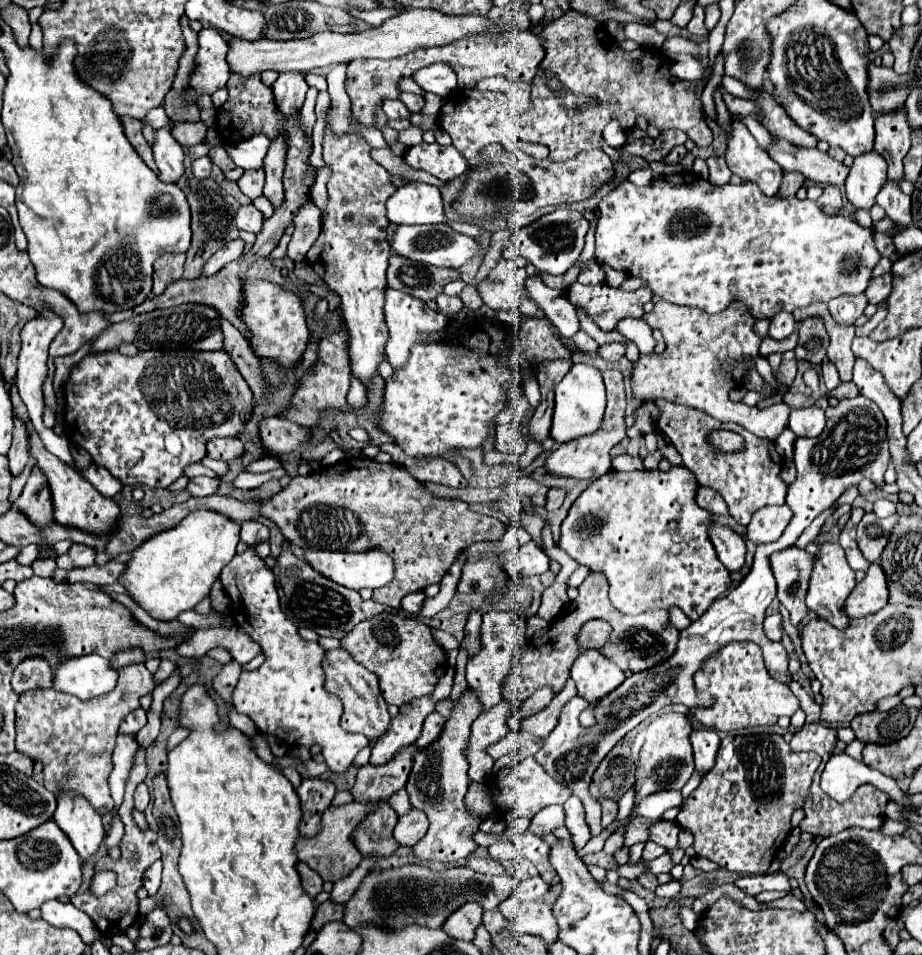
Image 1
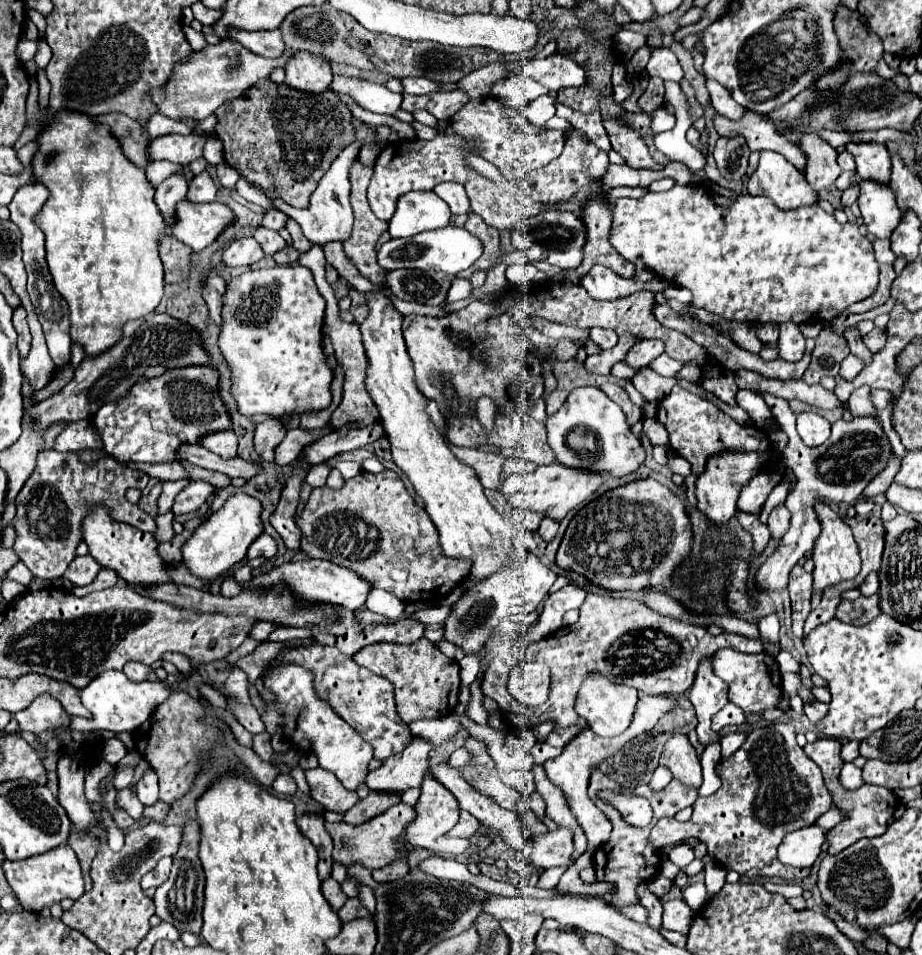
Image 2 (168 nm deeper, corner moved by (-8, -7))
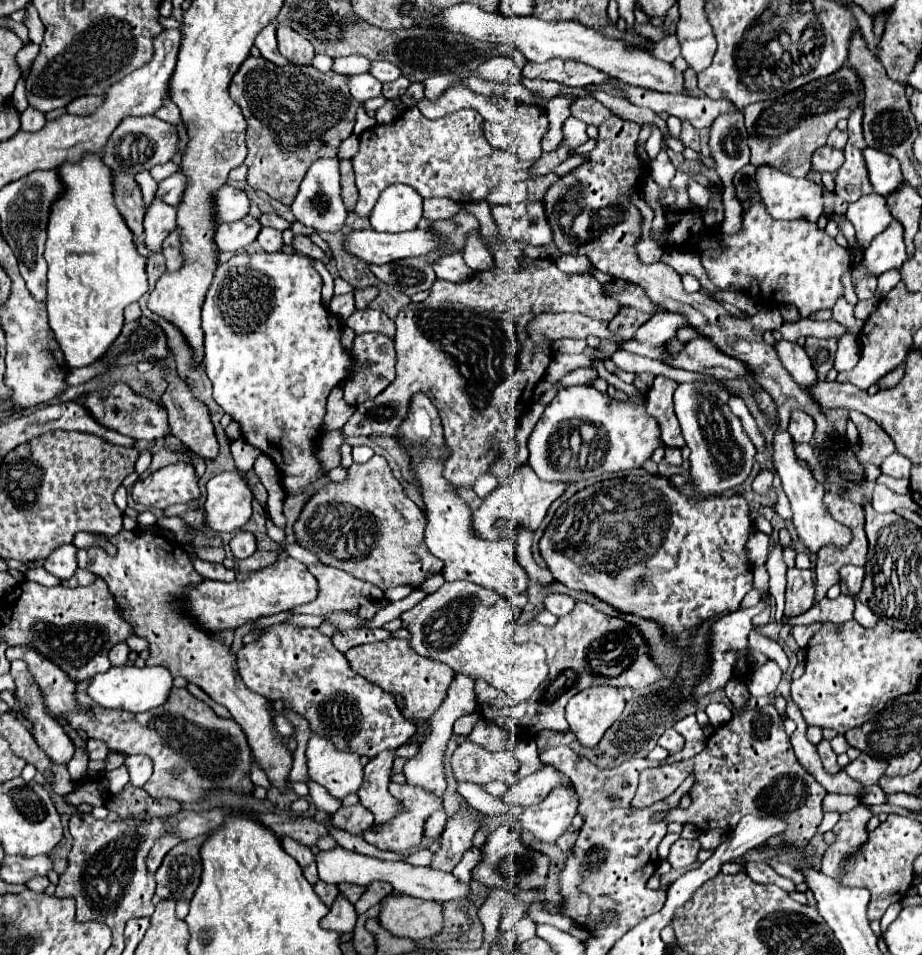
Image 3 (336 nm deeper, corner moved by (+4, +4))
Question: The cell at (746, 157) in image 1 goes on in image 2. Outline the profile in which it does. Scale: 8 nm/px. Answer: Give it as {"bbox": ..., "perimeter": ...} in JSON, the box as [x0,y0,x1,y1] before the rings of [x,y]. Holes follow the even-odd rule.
{"bbox":[747,151,819,211],"perimeter":[[[761,151],[759,165],[747,181],[747,191],[769,197],[783,211],[811,205],[819,199],[817,191],[809,189],[803,173],[775,151]]]}

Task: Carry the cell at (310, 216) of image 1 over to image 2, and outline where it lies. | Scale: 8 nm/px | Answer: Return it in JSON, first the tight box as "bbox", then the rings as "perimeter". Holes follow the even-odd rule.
{"bbox":[219,267,333,417],"perimeter":[[[271,267],[271,269],[257,269],[257,271],[249,271],[243,273],[239,277],[235,277],[229,285],[227,291],[223,295],[225,307],[223,307],[223,327],[221,327],[221,335],[219,335],[219,347],[223,357],[227,359],[227,363],[233,369],[233,397],[237,399],[237,409],[243,415],[255,415],[255,413],[269,413],[273,417],[283,415],[283,413],[303,413],[303,411],[319,411],[325,409],[331,403],[331,379],[333,373],[325,363],[325,357],[321,353],[321,325],[323,325],[323,317],[325,317],[325,301],[319,295],[319,291],[315,289],[315,281],[313,281],[313,273],[307,267]]]}

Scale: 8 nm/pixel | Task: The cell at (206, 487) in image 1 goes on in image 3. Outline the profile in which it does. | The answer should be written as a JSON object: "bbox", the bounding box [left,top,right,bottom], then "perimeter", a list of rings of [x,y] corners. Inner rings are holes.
{"bbox":[131,462,201,510],"perimeter":[[[177,462],[155,470],[143,480],[137,480],[131,496],[145,508],[165,510],[171,504],[187,504],[199,500],[201,492],[197,486],[195,468],[187,462]]]}

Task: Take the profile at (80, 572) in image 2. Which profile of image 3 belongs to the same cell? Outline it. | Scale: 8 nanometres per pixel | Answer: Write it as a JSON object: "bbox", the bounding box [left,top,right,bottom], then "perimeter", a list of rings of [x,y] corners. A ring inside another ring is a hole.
{"bbox":[45,544,77,580],"perimeter":[[[67,544],[67,546],[61,546],[57,550],[53,550],[45,562],[45,570],[61,580],[69,580],[75,570],[77,570],[77,562],[75,562],[75,554],[77,554],[77,548],[73,544]]]}

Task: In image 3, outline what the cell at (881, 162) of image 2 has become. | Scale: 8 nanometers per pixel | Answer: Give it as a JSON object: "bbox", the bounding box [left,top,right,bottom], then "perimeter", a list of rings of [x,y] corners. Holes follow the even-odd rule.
{"bbox":[863,148,905,196],"perimeter":[[[867,148],[863,152],[865,152],[865,162],[867,162],[873,190],[877,194],[889,196],[905,184],[897,158],[891,158],[891,156],[887,156],[879,150],[871,150],[871,148]]]}

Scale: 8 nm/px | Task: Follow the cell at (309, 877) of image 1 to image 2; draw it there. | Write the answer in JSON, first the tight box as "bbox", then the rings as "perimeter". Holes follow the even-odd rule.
{"bbox":[321,877,347,911],"perimeter":[[[327,877],[327,879],[321,883],[321,893],[323,893],[323,897],[327,899],[327,903],[333,907],[333,911],[339,911],[341,905],[347,901],[345,893],[341,891],[339,883],[337,883],[333,877]]]}

